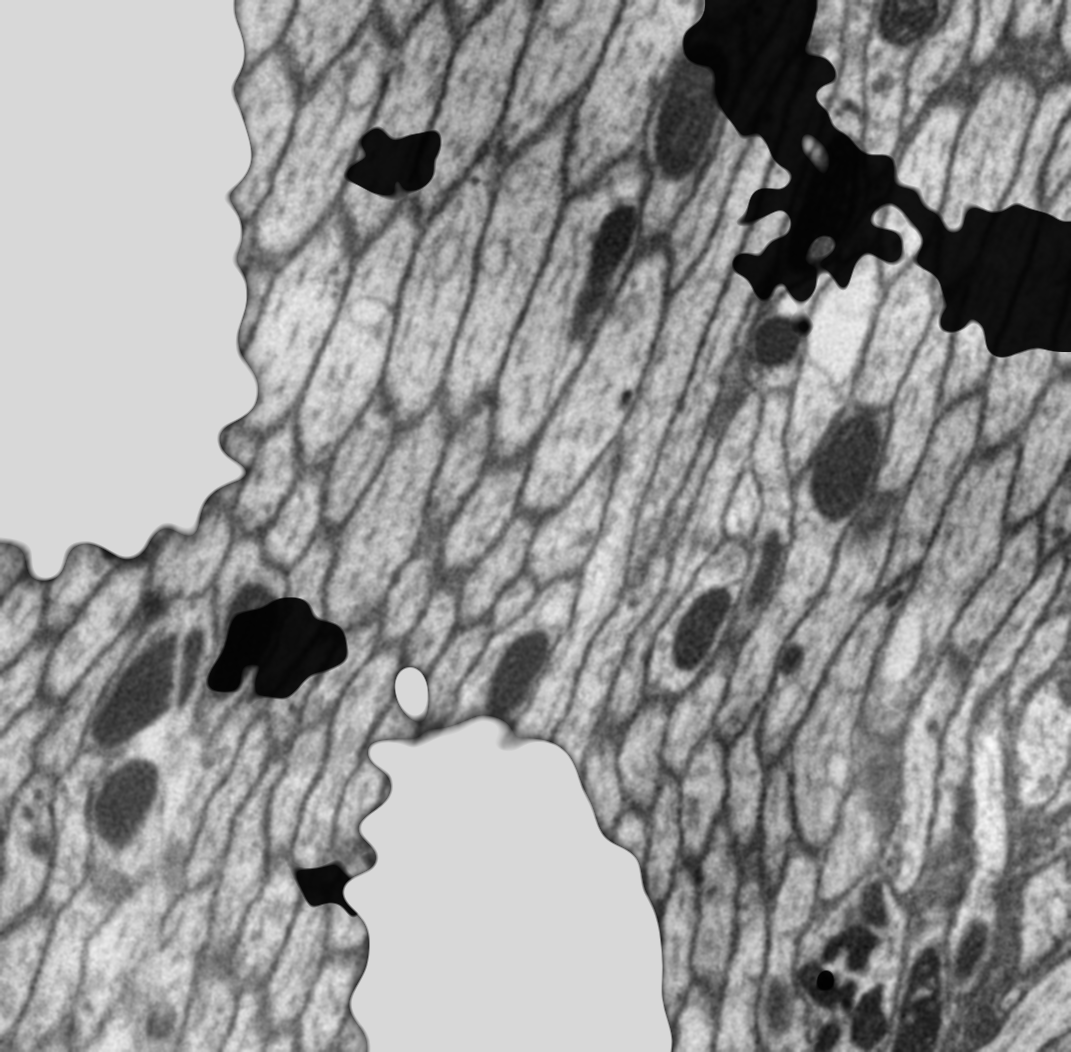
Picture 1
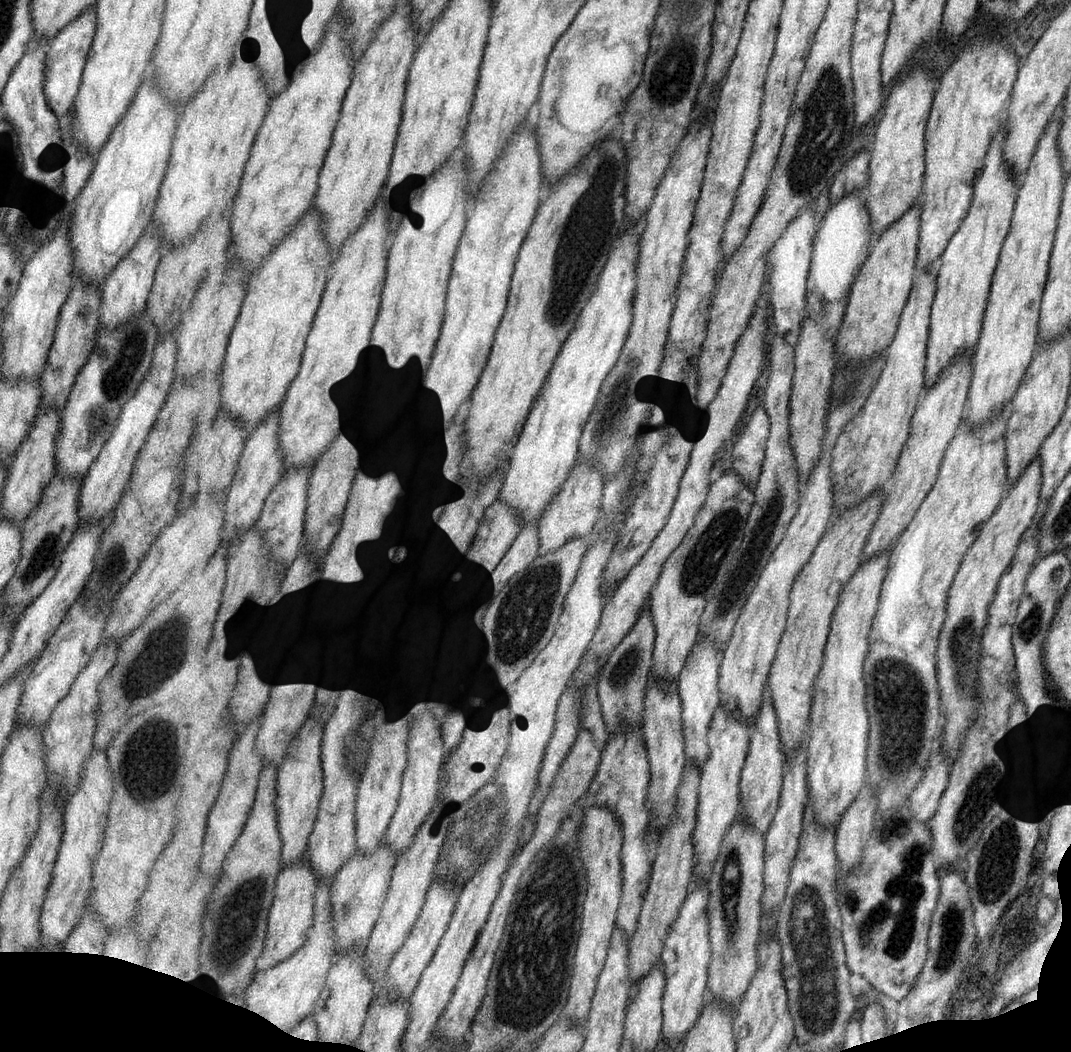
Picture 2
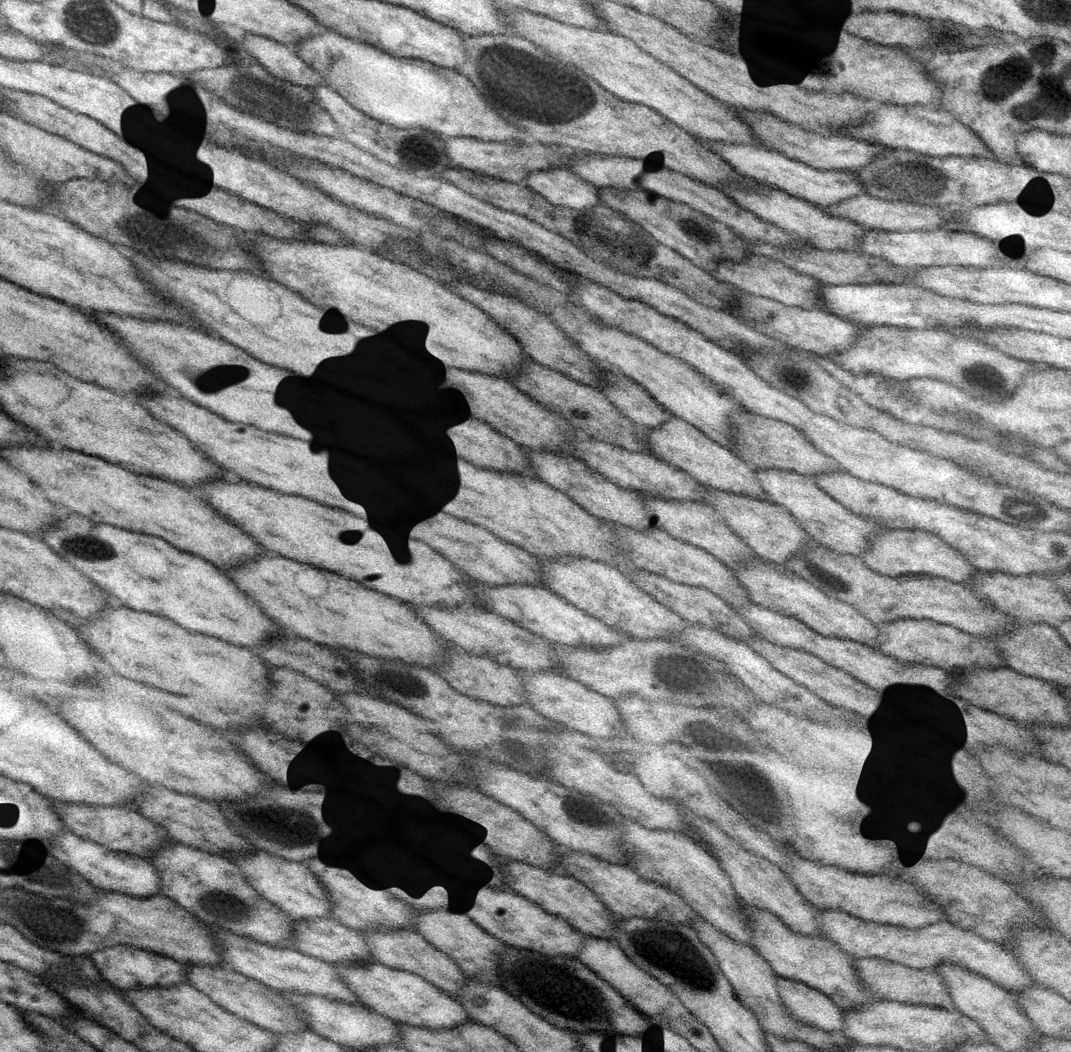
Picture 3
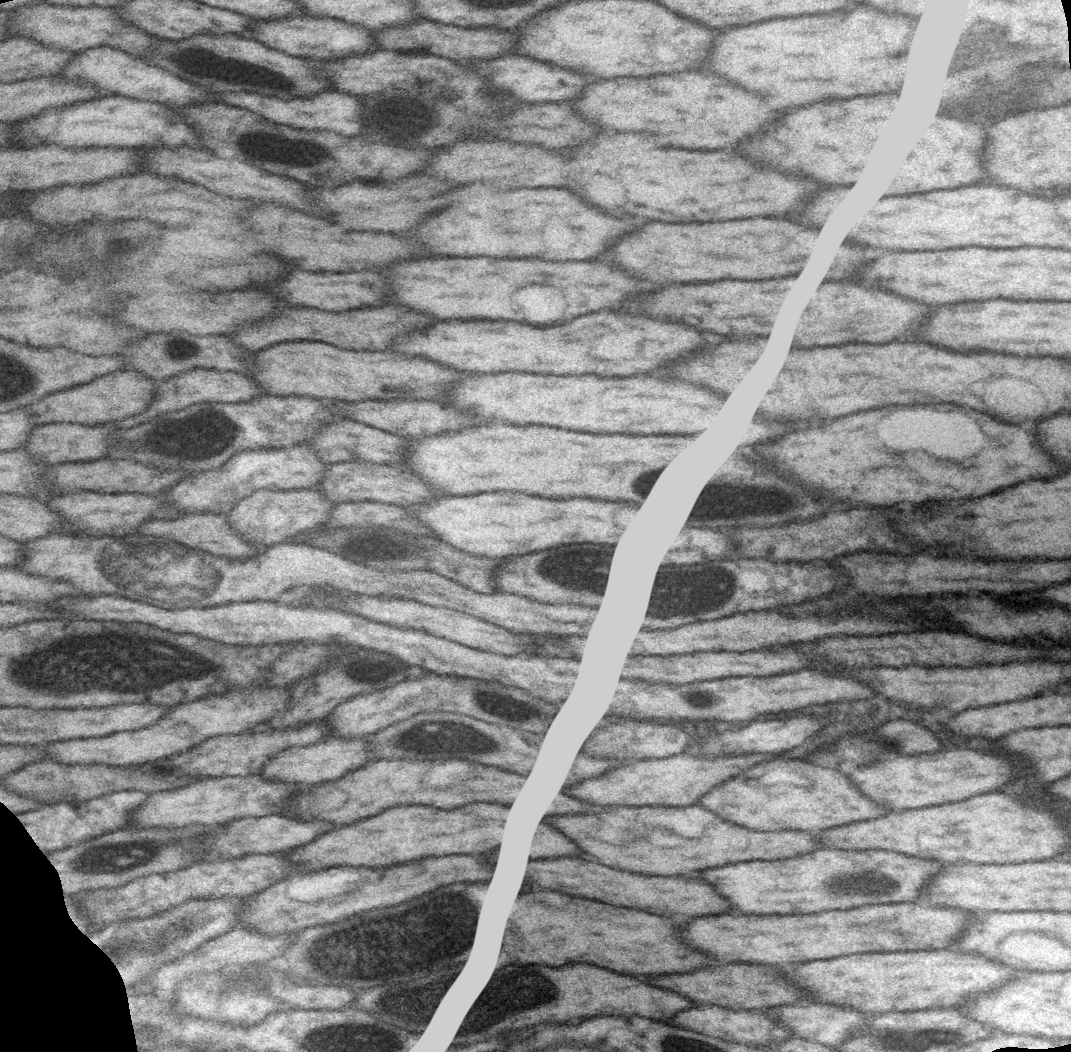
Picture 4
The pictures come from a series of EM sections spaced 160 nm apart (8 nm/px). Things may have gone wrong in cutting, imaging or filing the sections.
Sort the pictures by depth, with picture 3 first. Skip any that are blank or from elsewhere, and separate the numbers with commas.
3, 1, 2, 4

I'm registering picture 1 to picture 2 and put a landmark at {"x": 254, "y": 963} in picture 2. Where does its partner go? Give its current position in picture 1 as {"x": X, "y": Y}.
{"x": 219, "y": 1020}

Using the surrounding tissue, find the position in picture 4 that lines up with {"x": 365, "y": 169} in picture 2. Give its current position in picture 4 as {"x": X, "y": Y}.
{"x": 768, "y": 262}

